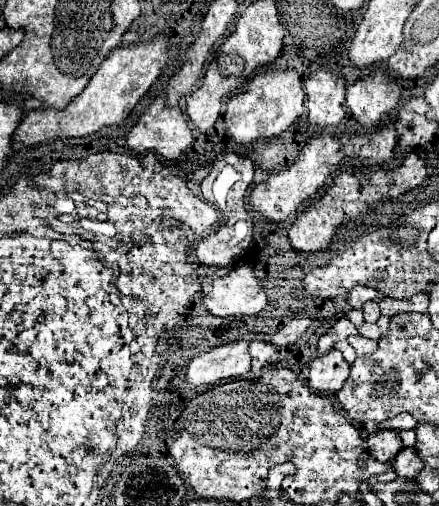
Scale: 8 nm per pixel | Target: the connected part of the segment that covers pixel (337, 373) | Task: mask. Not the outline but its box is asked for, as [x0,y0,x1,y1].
[308,350,350,394]

